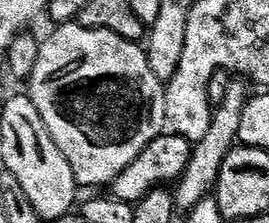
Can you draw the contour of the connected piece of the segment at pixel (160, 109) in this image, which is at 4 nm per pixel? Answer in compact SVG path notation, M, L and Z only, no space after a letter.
M79 21L65 22L55 29L36 54L26 93L34 108L42 112L42 120L46 120L46 128L50 128L50 136L54 136L62 156L72 165L77 187L107 187L127 166L138 160L140 153L155 138L165 133L169 125L166 86L154 68L150 68L150 60L141 43L122 40L122 36L114 36L114 32L82 28Z

